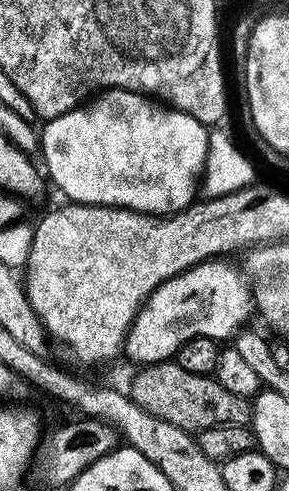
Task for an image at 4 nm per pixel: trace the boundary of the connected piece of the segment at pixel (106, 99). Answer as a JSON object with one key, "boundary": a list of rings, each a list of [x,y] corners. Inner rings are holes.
{"boundary":[[[109,89],[73,111],[47,120],[43,126],[44,131],[42,127],[38,135],[39,150],[44,150],[43,166],[47,178],[56,182],[65,200],[97,203],[99,207],[127,207],[130,211],[149,215],[166,215],[184,210],[197,198],[208,152],[208,128],[186,113],[149,101],[138,91]]]}

